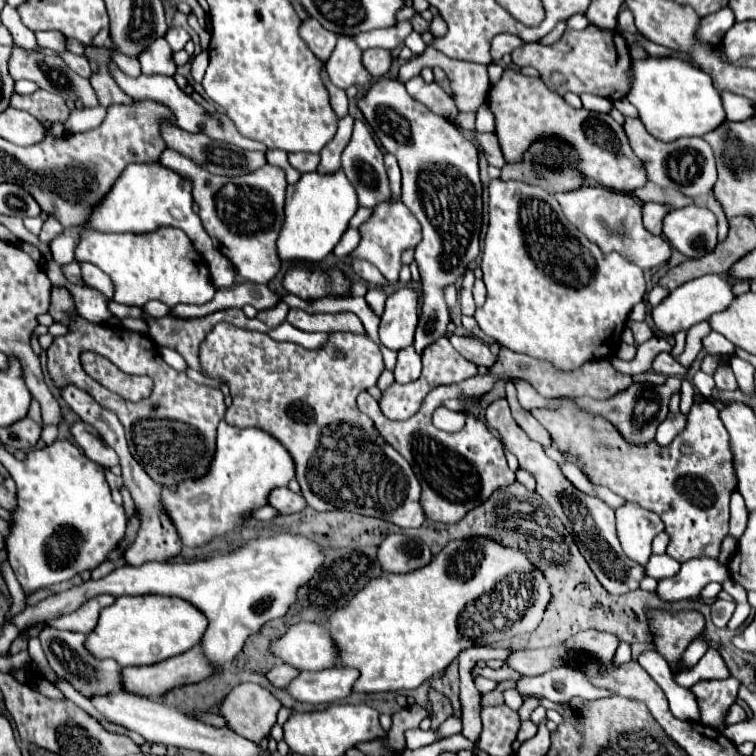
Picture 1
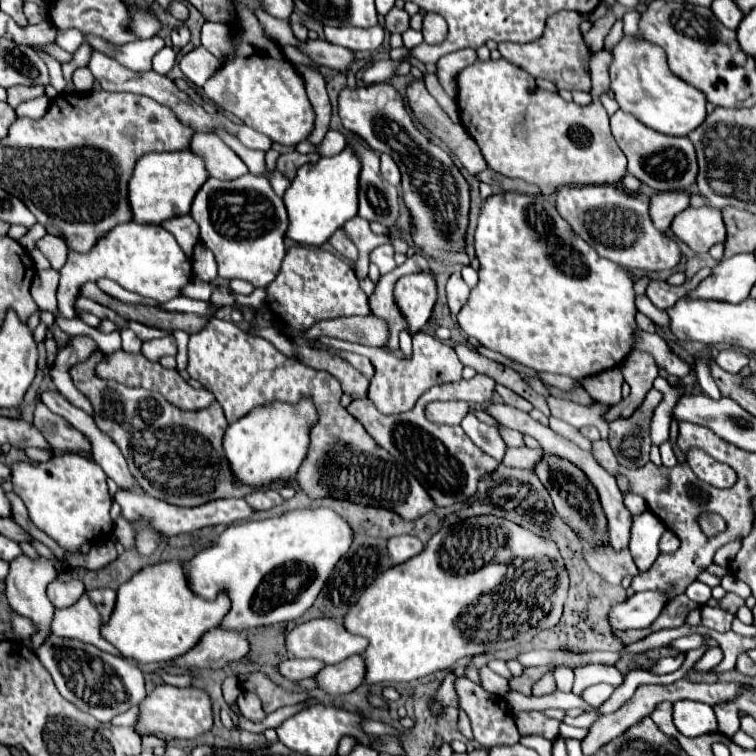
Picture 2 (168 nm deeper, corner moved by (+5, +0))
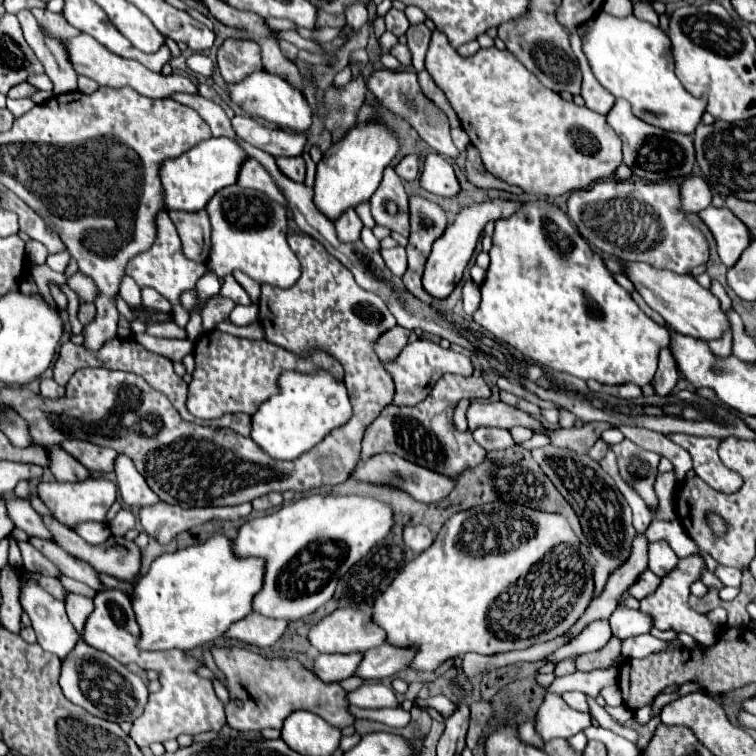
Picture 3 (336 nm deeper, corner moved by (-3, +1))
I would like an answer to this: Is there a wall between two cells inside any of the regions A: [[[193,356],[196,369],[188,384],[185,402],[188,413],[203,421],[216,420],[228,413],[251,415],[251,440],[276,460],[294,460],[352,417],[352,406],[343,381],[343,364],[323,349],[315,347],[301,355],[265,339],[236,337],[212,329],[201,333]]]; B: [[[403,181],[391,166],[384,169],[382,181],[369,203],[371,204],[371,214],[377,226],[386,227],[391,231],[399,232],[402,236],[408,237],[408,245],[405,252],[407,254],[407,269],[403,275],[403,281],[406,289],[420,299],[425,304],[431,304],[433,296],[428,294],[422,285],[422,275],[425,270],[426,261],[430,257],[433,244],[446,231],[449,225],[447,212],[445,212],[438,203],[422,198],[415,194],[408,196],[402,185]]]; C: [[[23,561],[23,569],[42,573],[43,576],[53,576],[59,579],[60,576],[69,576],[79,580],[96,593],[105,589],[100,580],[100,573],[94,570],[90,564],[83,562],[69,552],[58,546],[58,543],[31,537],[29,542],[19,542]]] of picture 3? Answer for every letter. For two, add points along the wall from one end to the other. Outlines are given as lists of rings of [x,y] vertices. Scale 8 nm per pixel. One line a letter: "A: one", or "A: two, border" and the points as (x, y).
A: two, border (342, 380), (323, 368), (311, 371), (286, 369), (277, 378), (277, 392), (251, 415)
B: two, border (409, 197), (408, 217), (408, 236)
C: two, border (29, 540), (47, 557), (63, 574)

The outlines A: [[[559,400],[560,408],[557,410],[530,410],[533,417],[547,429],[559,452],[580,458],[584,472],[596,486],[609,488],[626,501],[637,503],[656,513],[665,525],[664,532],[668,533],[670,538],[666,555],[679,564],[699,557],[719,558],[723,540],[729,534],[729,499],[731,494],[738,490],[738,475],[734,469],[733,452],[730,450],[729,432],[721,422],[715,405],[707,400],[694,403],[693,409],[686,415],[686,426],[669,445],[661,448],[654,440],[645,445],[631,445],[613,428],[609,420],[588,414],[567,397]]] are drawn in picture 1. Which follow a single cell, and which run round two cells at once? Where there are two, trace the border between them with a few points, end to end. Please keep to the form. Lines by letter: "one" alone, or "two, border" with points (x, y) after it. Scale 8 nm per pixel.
A: one

